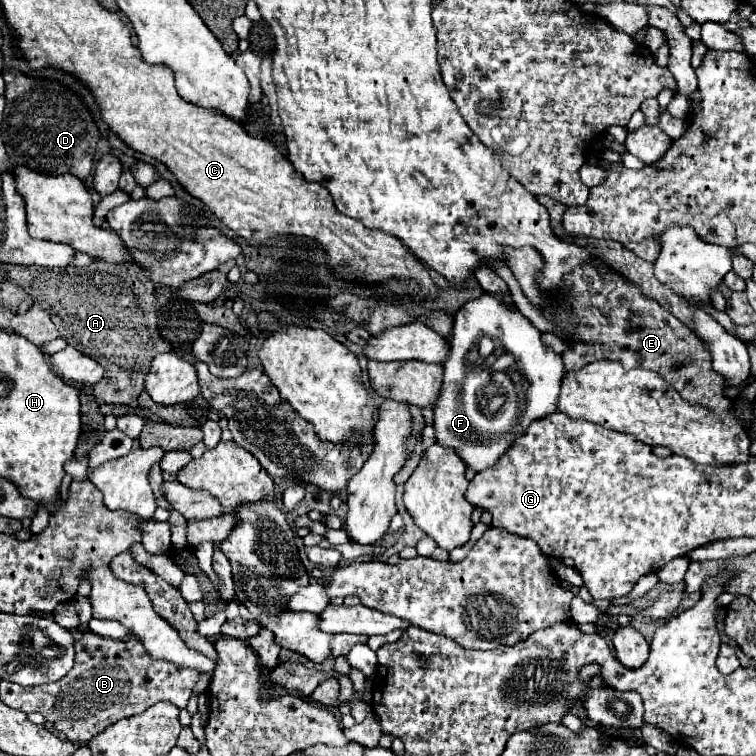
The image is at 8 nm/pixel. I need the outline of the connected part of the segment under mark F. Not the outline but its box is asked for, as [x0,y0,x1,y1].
[434,294,564,472]

